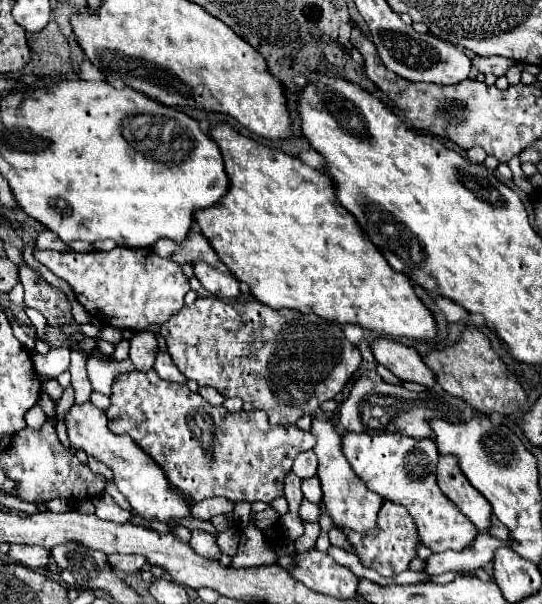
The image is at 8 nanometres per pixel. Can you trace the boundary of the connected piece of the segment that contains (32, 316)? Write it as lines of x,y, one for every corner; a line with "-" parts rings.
28,307
25,308
25,313
36,328
38,339
43,341
45,336
45,328
47,326
45,317
35,309

